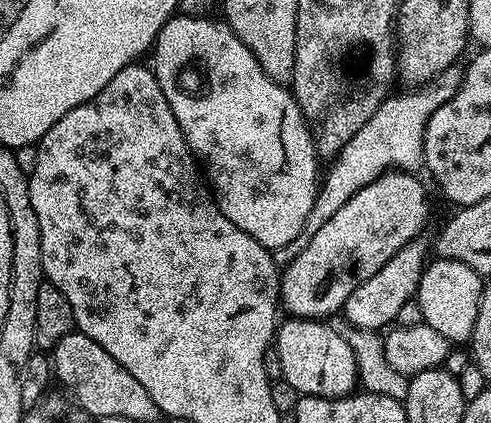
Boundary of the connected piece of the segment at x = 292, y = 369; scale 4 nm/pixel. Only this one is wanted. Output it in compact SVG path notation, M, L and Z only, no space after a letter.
M288 317L277 326L274 336L274 355L280 362L279 374L287 383L294 385L300 396L317 395L337 399L353 394L357 390L354 349L350 349L347 338L339 335L327 322L318 319Z

